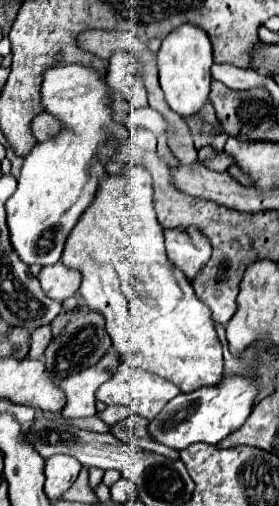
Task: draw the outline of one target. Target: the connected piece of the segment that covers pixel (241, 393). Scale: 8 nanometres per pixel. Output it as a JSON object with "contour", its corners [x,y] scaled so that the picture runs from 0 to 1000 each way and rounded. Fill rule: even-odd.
{"contour":[[[900,733],[885,745],[871,741],[799,741],[792,757],[778,765],[728,765],[692,777],[649,777],[627,789],[613,789],[577,816],[527,836],[527,856],[548,872],[584,875],[613,887],[670,887],[692,875],[749,875],[778,879],[792,868],[806,868],[821,856],[849,852],[878,828],[892,824],[907,808],[907,789],[921,781],[921,757],[900,745]]]}

